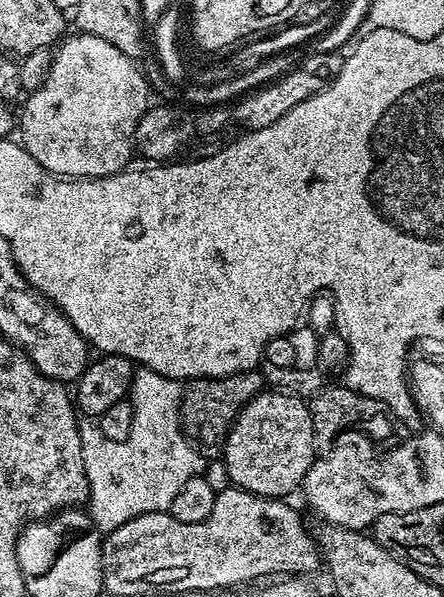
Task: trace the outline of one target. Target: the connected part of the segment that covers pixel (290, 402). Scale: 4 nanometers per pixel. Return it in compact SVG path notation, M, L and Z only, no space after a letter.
M265 389L238 412L224 438L222 452L227 482L267 499L284 499L303 484L310 465L318 458L315 443L308 403L295 393Z

